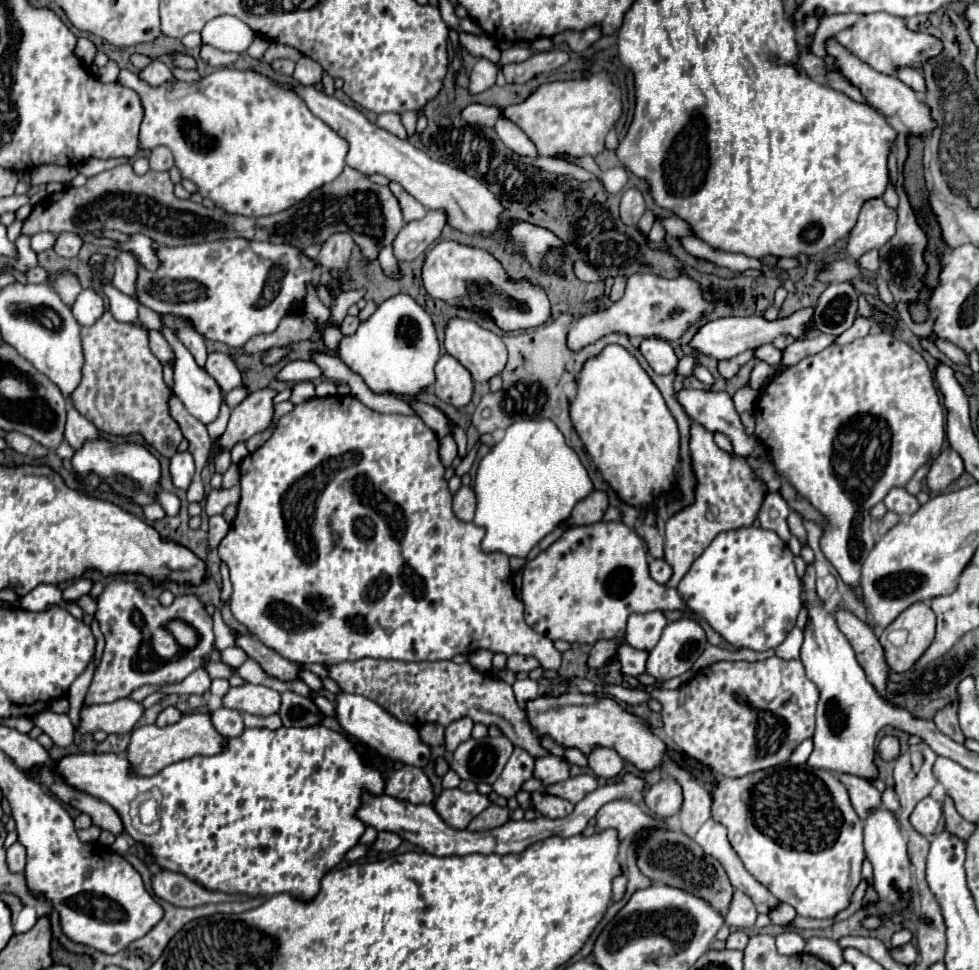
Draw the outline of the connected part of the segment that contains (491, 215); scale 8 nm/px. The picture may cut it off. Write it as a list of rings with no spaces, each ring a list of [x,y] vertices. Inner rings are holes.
[[[300,87],[300,97],[306,101],[308,109],[330,125],[340,137],[350,145],[346,163],[366,175],[384,175],[390,181],[400,183],[414,199],[418,199],[426,209],[448,209],[448,225],[470,235],[490,235],[496,229],[502,229],[498,223],[500,201],[480,185],[474,177],[468,177],[462,169],[452,169],[440,161],[432,161],[422,149],[414,147],[408,139],[398,139],[396,135],[380,129],[370,123],[358,109],[344,105],[336,97],[330,97],[314,87]]]

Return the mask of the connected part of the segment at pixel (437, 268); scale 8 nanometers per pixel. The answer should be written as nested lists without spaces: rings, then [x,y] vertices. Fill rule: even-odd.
[[[440,241],[428,251],[422,279],[430,297],[444,299],[454,307],[478,307],[488,311],[502,331],[530,329],[542,325],[550,317],[550,301],[538,285],[532,285],[530,281],[510,281],[504,275],[502,265],[488,251],[456,241]]]

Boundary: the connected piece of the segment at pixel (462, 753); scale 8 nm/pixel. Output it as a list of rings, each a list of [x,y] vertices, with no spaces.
[[[508,737],[468,739],[454,751],[450,767],[460,775],[460,779],[492,785],[500,777],[512,749],[514,745]]]

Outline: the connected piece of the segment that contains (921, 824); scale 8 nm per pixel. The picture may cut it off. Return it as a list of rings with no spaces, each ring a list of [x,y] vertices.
[[[926,797],[914,807],[914,811],[910,815],[910,823],[920,835],[930,837],[930,835],[934,835],[938,823],[940,823],[940,817],[942,817],[942,805],[938,801],[934,801],[932,797]]]

